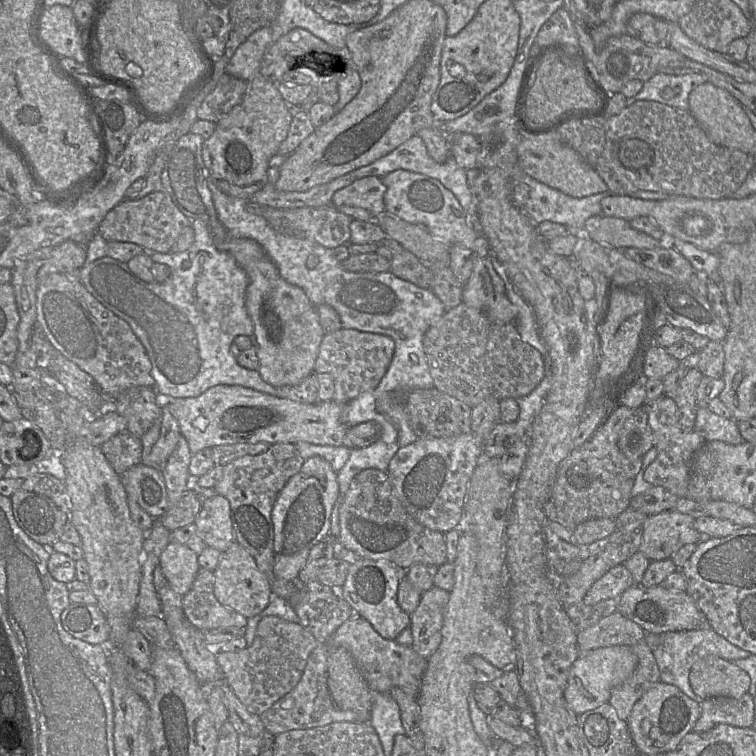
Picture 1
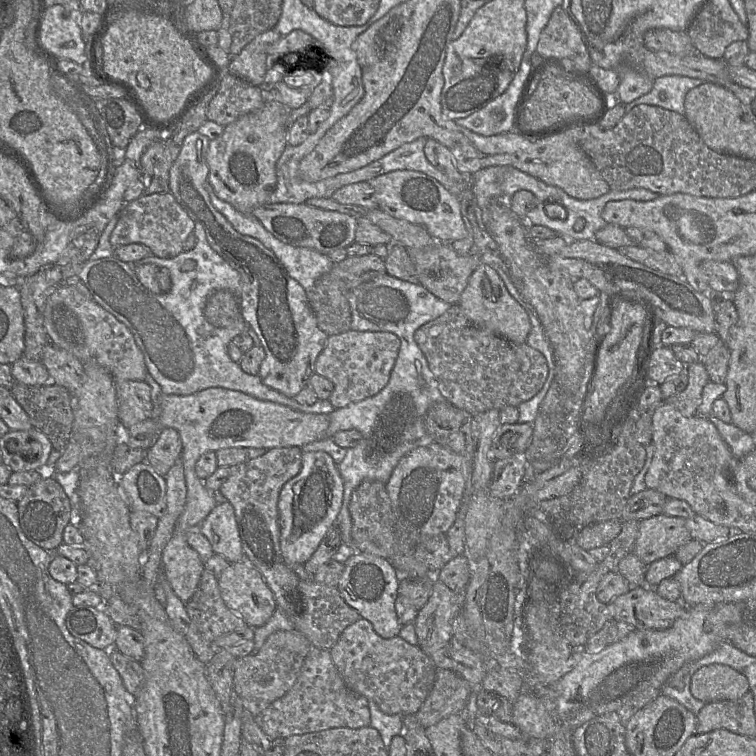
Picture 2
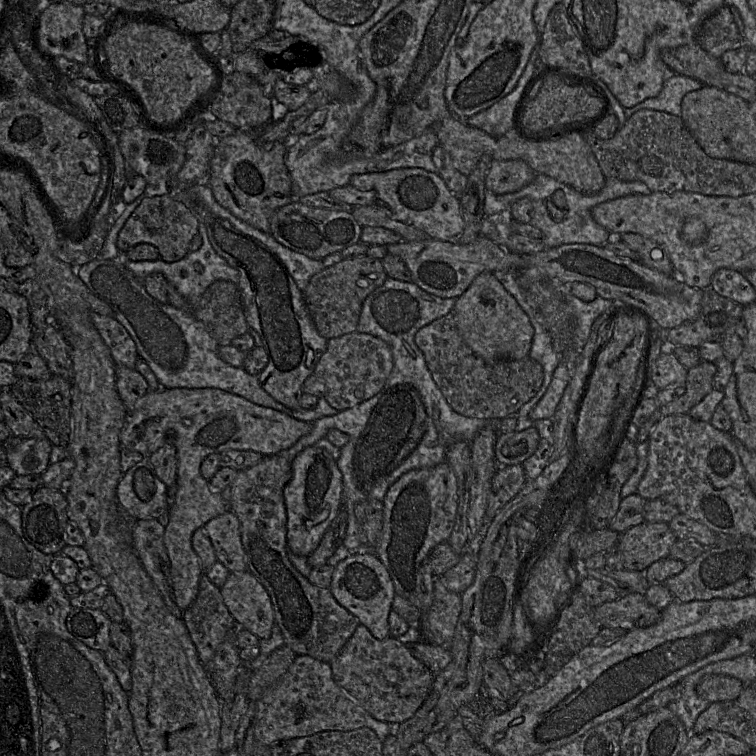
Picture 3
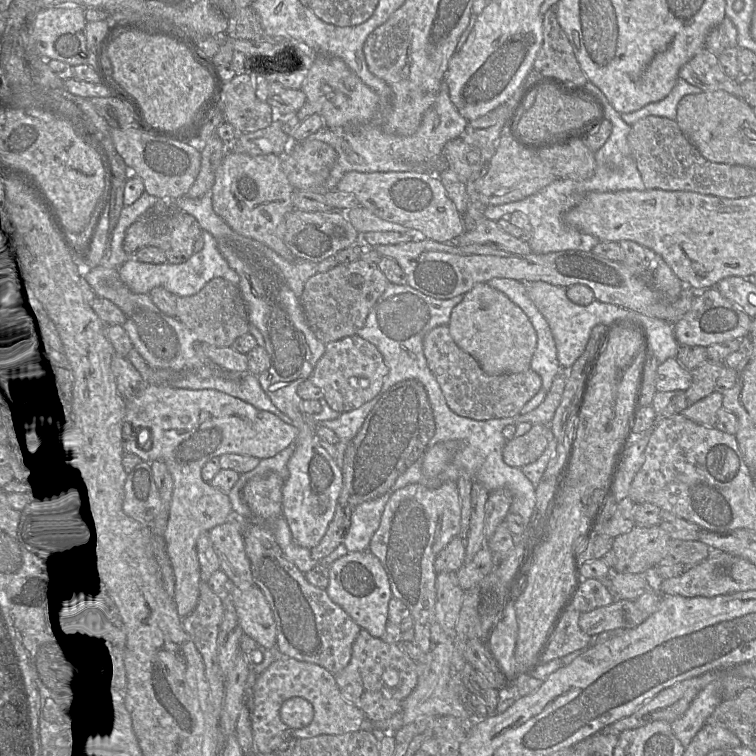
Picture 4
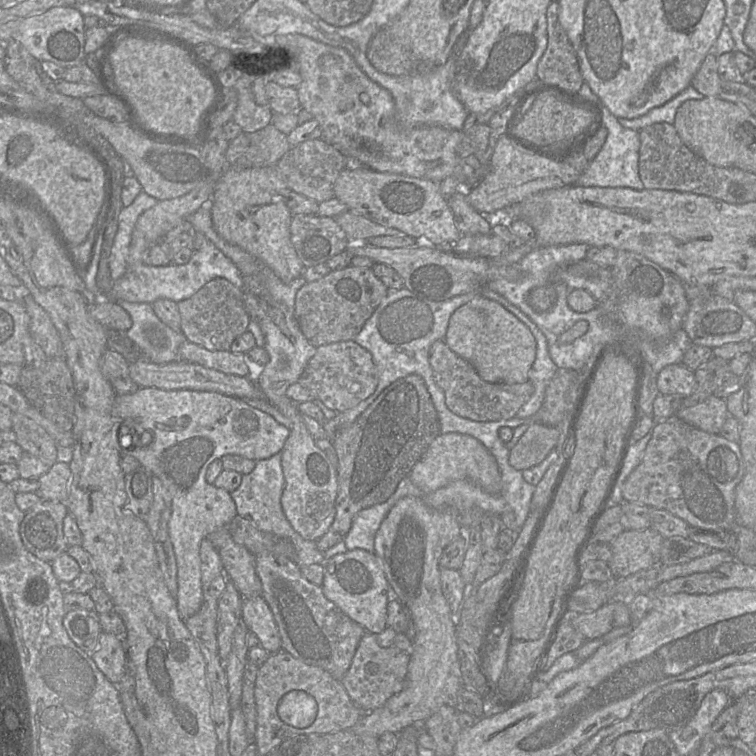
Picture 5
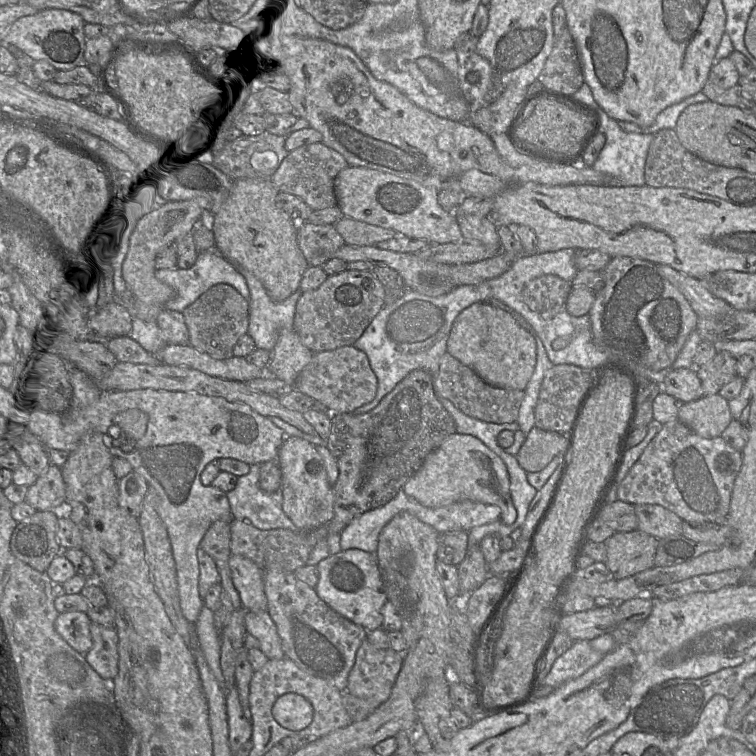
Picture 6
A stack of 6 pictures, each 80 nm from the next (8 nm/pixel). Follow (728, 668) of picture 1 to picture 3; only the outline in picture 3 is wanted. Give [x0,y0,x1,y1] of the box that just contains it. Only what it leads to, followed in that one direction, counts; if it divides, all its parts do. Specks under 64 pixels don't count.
[696,674,745,703]

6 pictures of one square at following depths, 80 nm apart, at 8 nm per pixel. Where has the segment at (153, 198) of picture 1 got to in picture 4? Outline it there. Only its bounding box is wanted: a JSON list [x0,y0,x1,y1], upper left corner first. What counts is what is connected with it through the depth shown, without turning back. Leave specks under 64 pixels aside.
[123,210,201,264]

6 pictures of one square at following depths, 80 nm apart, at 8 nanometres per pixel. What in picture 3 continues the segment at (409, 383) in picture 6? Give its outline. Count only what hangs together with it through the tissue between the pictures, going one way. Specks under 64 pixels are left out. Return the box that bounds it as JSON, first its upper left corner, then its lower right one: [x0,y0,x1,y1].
[308,384,427,568]

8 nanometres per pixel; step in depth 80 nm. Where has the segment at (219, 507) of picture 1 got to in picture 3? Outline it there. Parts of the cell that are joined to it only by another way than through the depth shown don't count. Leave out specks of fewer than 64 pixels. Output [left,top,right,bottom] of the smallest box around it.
[203,509,247,573]

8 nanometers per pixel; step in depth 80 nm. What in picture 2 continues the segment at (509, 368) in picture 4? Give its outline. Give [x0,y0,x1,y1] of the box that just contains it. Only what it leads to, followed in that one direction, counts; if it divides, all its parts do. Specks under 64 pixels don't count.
[457,263,531,344]

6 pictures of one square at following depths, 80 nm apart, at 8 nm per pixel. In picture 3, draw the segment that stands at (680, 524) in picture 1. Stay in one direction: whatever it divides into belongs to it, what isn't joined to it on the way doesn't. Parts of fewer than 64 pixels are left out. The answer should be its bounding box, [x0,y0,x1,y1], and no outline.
[615,522,676,572]

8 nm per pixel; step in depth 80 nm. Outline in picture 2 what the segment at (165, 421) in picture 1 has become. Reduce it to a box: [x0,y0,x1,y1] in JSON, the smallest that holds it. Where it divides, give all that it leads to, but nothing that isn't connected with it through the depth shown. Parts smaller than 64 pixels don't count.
[145,428,182,478]

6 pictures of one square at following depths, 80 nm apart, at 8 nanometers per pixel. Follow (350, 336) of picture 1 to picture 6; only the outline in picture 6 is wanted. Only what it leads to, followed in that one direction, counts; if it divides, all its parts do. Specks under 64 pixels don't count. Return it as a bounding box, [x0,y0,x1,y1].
[294,345,378,413]

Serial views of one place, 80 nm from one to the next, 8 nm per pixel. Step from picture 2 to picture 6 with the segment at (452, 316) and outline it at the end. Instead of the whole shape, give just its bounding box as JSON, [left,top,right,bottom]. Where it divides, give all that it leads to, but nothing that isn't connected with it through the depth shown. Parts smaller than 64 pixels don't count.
[432,352,525,424]

